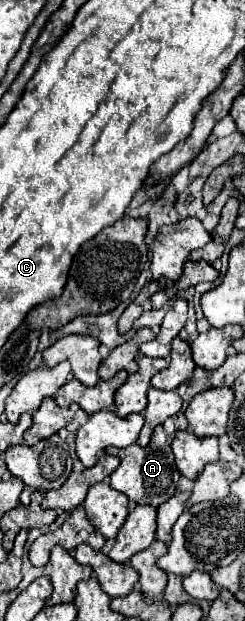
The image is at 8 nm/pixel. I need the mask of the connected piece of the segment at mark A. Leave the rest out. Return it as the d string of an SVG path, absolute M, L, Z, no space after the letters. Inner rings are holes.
M157 426L151 436L151 442L145 448L141 448L139 444L131 444L127 448L109 446L105 452L121 458L119 468L111 474L111 486L117 492L123 492L135 504L151 504L155 508L161 506L165 500L169 500L177 492L177 482L181 476L175 466L171 442L173 442L173 438L163 430L163 426Z

